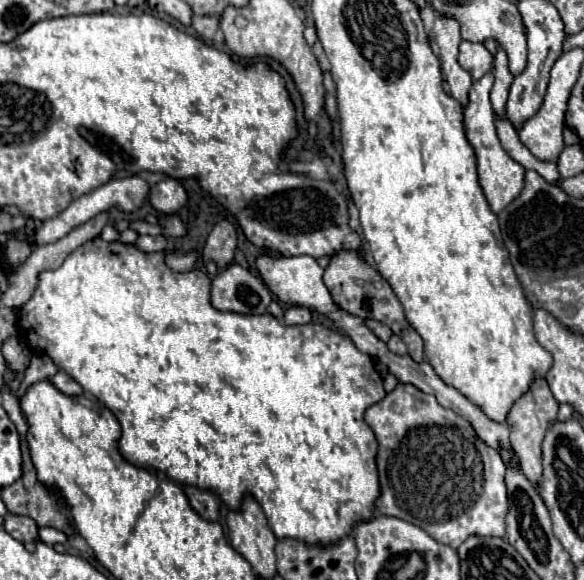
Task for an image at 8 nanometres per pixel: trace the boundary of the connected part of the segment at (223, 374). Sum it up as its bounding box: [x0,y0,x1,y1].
[19,236,387,544]

